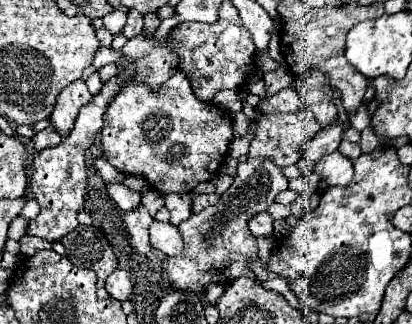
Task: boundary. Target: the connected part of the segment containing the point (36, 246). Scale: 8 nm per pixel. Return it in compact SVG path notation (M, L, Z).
M24 235L20 239L20 253L24 257L32 257L34 253L42 251L42 249L48 249L48 241L46 239L40 239L40 237L32 237L32 235Z

